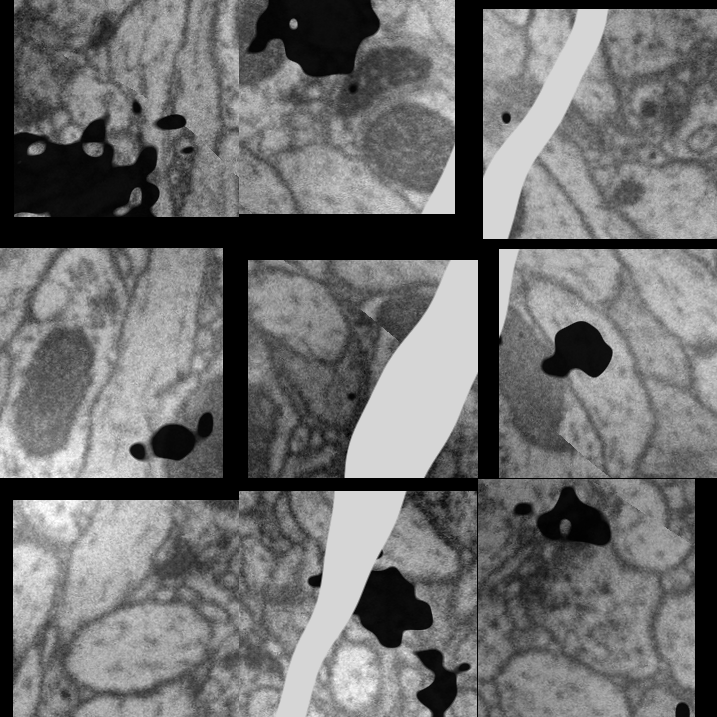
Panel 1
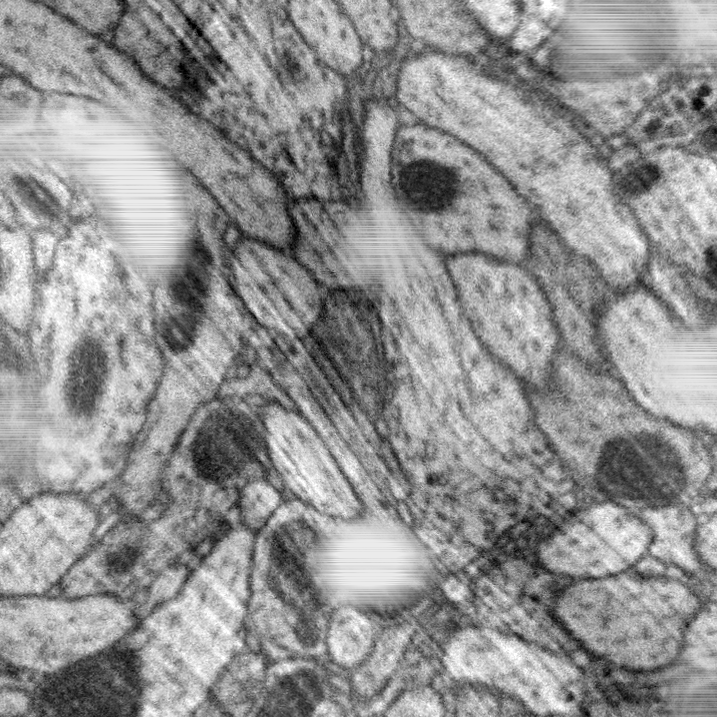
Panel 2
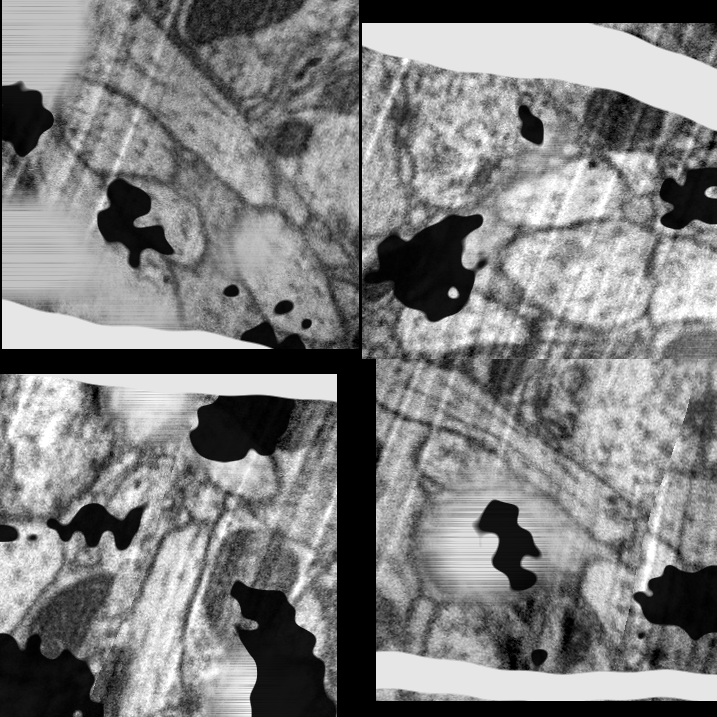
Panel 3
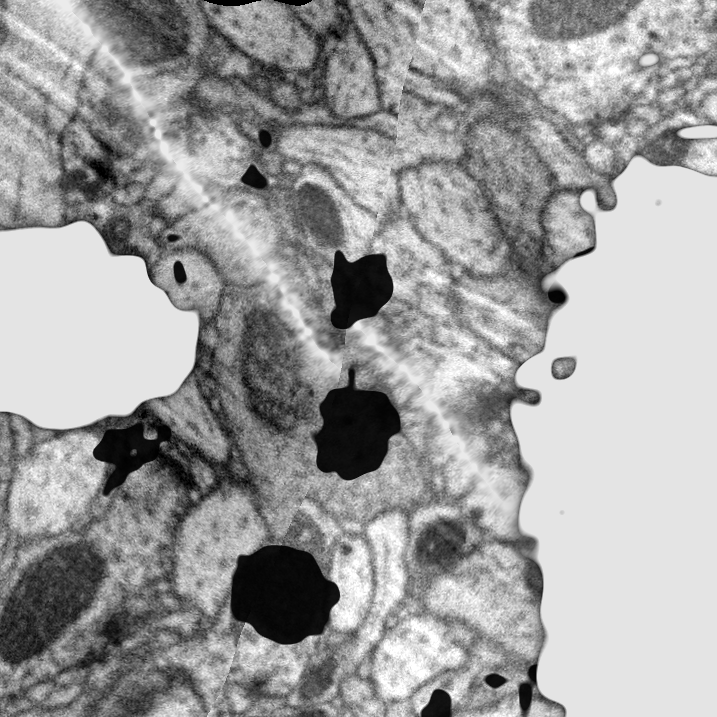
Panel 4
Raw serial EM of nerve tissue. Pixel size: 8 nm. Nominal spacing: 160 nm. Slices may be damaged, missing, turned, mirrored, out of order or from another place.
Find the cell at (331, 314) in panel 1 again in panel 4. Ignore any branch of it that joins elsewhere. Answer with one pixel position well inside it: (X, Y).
(184, 291)

